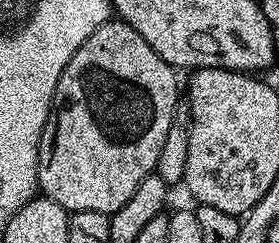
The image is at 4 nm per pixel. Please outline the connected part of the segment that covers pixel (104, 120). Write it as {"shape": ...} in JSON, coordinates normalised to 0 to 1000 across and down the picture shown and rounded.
{"shape":[[[391,86],[319,152],[247,235],[247,267],[219,300],[190,383],[183,457],[147,547],[136,671],[136,782],[165,815],[204,827],[244,877],[337,860],[394,885],[462,811],[491,761],[552,708],[577,597],[606,547],[606,514],[634,481],[627,436],[649,424],[649,342],[631,280],[591,255],[566,218],[477,119],[437,86]]]}

